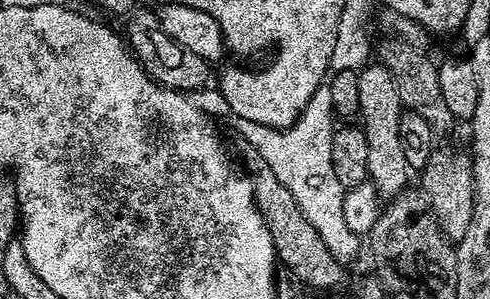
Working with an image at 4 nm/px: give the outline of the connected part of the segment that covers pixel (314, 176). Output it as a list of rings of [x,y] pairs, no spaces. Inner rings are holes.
[[[326,85],[317,89],[313,97],[309,97],[309,105],[297,117],[293,125],[282,129],[277,127],[266,127],[257,125],[253,121],[235,119],[233,125],[240,131],[242,142],[253,145],[261,157],[277,173],[277,181],[293,193],[293,201],[309,217],[309,225],[317,229],[321,241],[340,261],[348,261],[359,251],[360,236],[345,225],[345,209],[343,208],[343,197],[345,189],[341,181],[337,181],[337,173],[333,173],[333,157],[331,156],[331,134],[334,133],[336,124],[333,120],[333,97],[329,97],[329,89]]]

